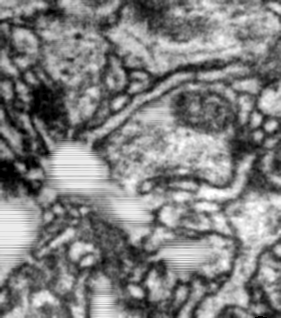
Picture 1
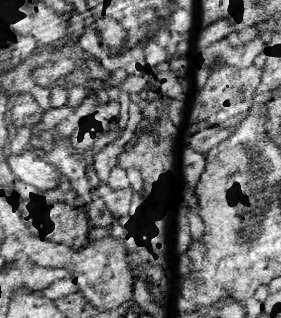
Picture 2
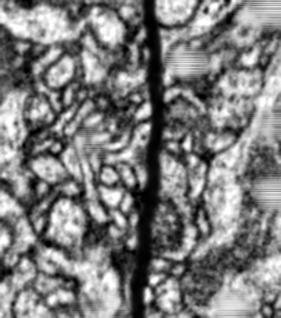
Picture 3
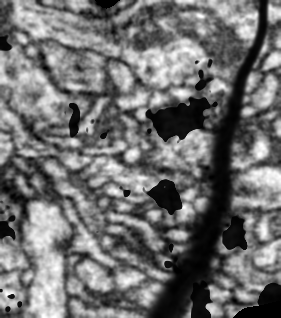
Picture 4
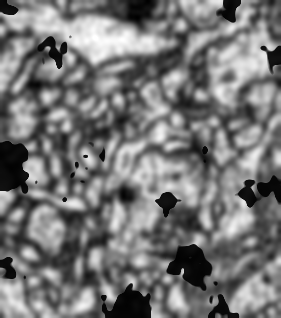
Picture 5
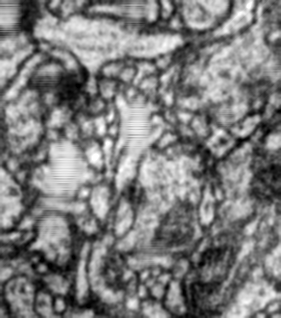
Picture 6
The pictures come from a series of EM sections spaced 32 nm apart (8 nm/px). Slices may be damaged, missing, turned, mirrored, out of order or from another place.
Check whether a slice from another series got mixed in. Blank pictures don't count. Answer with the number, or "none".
none

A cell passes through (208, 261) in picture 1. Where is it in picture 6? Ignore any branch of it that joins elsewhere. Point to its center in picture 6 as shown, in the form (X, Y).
(53, 238)

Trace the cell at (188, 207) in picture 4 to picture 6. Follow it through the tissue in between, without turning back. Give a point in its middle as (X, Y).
(95, 157)

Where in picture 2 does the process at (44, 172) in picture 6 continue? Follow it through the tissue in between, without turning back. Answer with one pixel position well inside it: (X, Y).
(29, 168)

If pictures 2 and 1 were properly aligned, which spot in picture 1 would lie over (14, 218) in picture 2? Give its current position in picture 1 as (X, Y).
(212, 299)

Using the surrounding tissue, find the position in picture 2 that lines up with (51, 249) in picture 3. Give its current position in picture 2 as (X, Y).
(50, 247)

